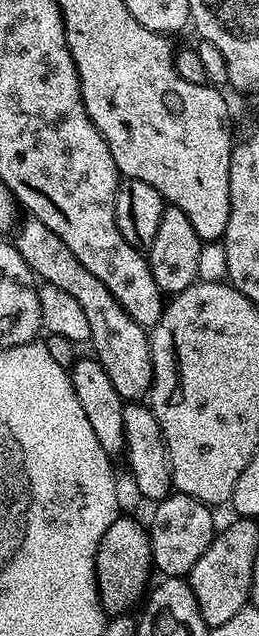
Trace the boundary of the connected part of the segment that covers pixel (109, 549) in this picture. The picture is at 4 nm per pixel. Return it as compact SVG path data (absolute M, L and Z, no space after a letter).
M120 515L104 535L99 537L94 570L97 571L101 608L109 616L121 616L130 610L128 608L143 600L149 586L148 577L152 574L150 555L150 536L147 528L126 515Z

